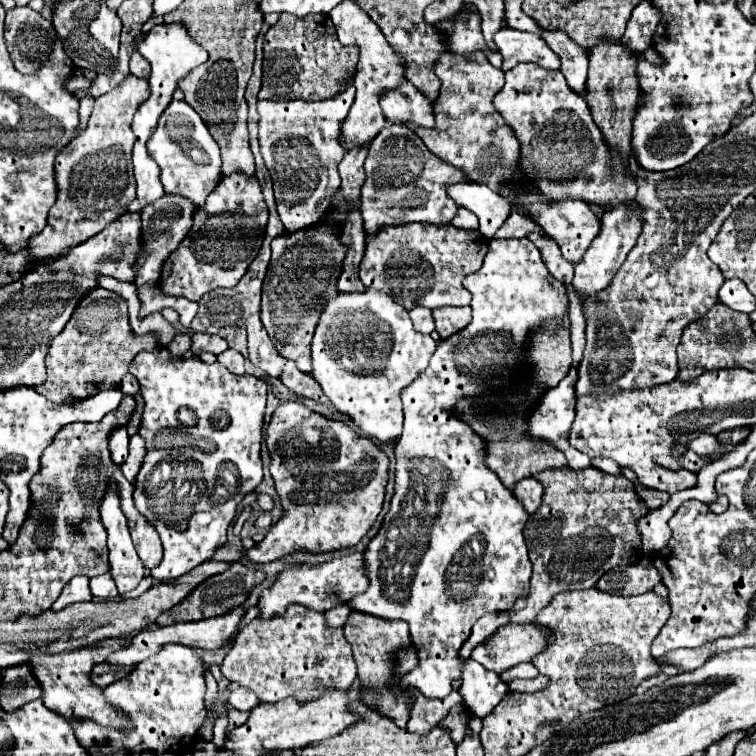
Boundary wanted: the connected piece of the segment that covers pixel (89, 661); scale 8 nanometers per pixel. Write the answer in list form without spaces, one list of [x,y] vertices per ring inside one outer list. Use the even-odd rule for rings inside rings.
[[[106,637],[78,651],[58,655],[34,655],[28,665],[30,671],[34,671],[34,677],[38,679],[38,685],[42,689],[42,703],[46,703],[50,711],[62,715],[70,725],[74,723],[74,719],[90,719],[102,727],[130,729],[132,723],[128,721],[128,715],[120,707],[112,705],[106,697],[102,697],[102,689],[96,687],[90,679],[92,669],[98,663],[104,663],[104,659],[118,651],[118,647],[126,647],[126,643],[130,643],[130,637]]]

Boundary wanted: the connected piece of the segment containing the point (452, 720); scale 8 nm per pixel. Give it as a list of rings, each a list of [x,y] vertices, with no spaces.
[[[452,711],[446,719],[442,719],[442,723],[438,723],[442,729],[446,729],[450,733],[450,737],[454,739],[454,745],[458,745],[464,735],[466,735],[466,729],[468,729],[468,721],[472,719],[472,713],[468,711]]]

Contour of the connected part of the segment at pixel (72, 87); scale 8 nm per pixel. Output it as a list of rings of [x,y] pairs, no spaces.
[[[74,69],[70,79],[66,81],[66,91],[76,95],[76,93],[86,93],[88,89],[90,89],[90,81],[84,77],[84,71],[82,69]]]

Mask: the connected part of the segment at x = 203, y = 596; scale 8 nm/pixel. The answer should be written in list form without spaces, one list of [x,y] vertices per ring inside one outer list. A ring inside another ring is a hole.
[[[232,563],[228,571],[214,575],[212,579],[206,579],[204,583],[200,583],[182,603],[178,603],[176,607],[172,607],[170,611],[162,613],[156,623],[158,625],[170,625],[170,623],[184,623],[184,621],[200,621],[200,619],[210,619],[210,617],[218,617],[218,615],[226,615],[226,611],[230,611],[230,607],[236,607],[238,603],[246,603],[250,591],[260,585],[266,579],[266,573],[262,569],[250,569],[242,563]],[[170,617],[176,617],[178,621],[168,621]]]

